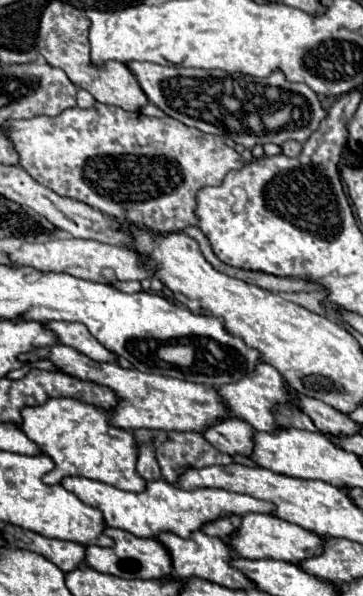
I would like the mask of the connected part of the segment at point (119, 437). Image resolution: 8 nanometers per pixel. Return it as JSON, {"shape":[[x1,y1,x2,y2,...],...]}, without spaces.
{"shape":[[50,398,42,406,24,408,22,418,24,422,20,430,32,442,36,442,40,450,48,454,56,464,56,468,42,478,42,482,46,482,48,486,60,484,62,478,68,476,82,476,128,492,146,490,146,480,136,472,136,438,130,430,112,426,112,414,76,398]]}

